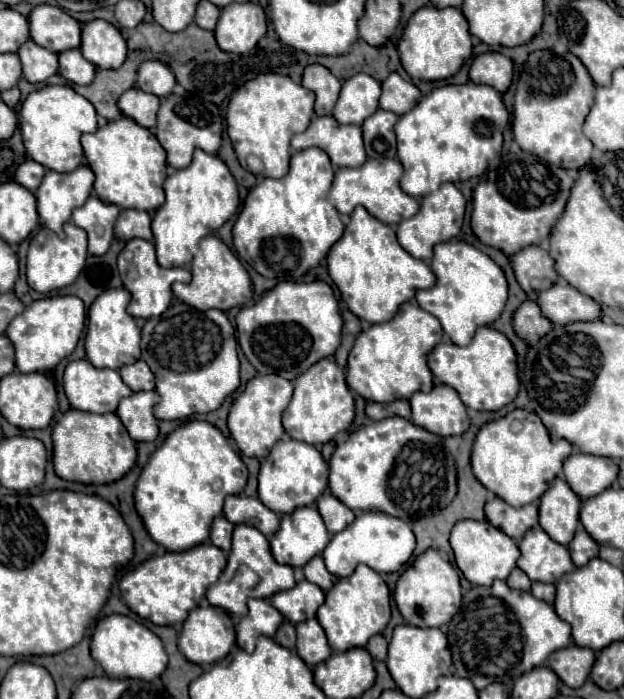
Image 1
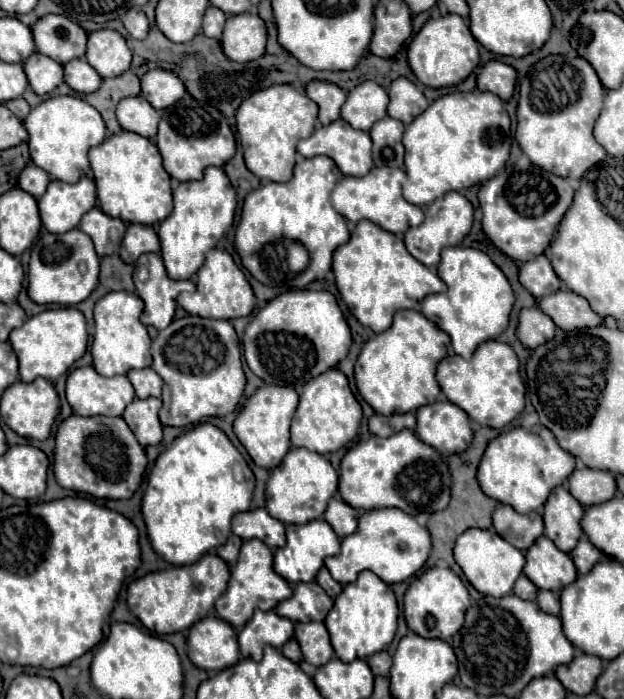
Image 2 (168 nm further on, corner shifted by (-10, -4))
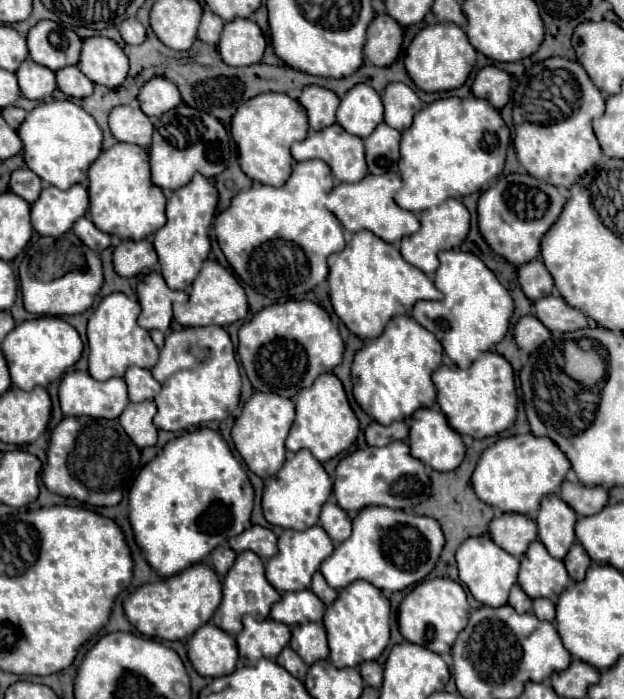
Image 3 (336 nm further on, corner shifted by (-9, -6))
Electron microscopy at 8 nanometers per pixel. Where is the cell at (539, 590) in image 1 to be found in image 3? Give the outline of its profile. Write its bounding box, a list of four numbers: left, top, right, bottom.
[534,597,556,621]

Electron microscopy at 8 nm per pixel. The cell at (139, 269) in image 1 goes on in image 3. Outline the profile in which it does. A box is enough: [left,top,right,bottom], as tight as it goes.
[138,271,188,331]

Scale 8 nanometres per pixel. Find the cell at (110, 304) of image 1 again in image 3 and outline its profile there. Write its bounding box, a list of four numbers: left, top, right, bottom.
[88,293,158,381]

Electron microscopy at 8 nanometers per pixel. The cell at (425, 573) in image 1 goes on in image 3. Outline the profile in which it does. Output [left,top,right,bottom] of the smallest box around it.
[398,577,468,655]

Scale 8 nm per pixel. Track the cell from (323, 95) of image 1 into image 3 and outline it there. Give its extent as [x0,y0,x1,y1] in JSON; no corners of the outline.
[298,85,340,131]

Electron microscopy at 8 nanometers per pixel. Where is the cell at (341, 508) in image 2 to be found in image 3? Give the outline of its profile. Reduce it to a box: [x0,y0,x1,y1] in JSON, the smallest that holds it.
[320,501,352,545]

